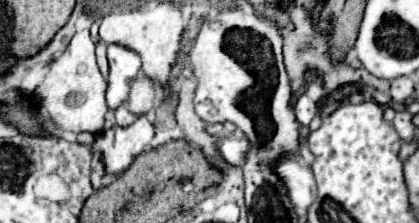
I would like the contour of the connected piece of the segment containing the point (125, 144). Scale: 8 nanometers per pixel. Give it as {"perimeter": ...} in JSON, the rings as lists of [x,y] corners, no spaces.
{"perimeter":[[[137,117],[129,127],[117,127],[99,133],[91,143],[91,153],[99,155],[105,177],[123,173],[139,153],[143,153],[153,139],[153,125],[147,117]]]}

